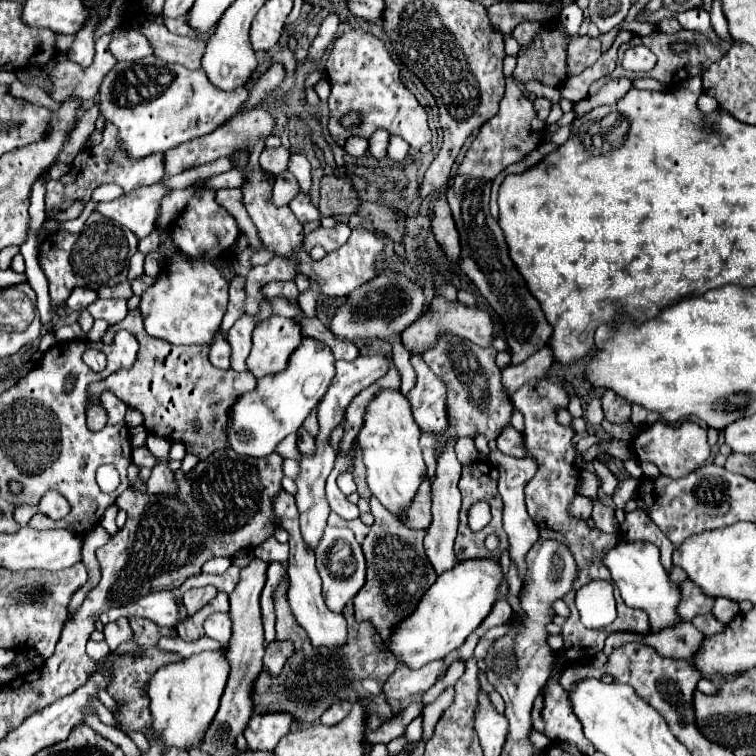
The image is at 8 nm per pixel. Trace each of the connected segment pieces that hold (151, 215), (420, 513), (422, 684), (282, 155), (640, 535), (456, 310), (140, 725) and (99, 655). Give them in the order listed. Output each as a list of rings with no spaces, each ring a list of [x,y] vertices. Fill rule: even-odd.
[[[161,183],[139,187],[115,201],[97,203],[95,211],[117,221],[119,225],[125,225],[137,235],[137,239],[143,239],[155,229],[157,207],[161,197],[165,197],[165,193],[169,191]]]
[[[425,479],[417,491],[417,499],[413,499],[413,507],[405,511],[405,519],[401,519],[409,529],[427,529],[431,523],[431,483]]]
[[[431,661],[421,669],[409,669],[405,665],[399,665],[389,679],[383,685],[383,693],[389,701],[393,699],[405,699],[413,695],[421,695],[427,689],[433,687],[437,681],[437,675],[443,671],[441,661]]]
[[[281,145],[281,147],[267,147],[263,149],[261,157],[259,157],[259,165],[265,167],[265,171],[269,171],[271,175],[279,175],[287,169],[287,163],[289,163],[289,151]]]
[[[637,507],[635,511],[625,515],[625,521],[619,527],[619,535],[623,539],[641,539],[657,545],[661,549],[661,563],[665,569],[671,569],[671,555],[675,551],[673,543],[663,535],[663,531],[649,519],[649,515],[643,511],[643,507]]]
[[[439,295],[439,297],[433,297],[433,301],[429,303],[429,309],[421,315],[421,319],[403,331],[401,339],[403,339],[403,345],[409,353],[419,355],[419,353],[433,349],[437,345],[437,339],[445,333],[453,333],[453,335],[459,335],[463,339],[469,339],[479,347],[489,347],[493,341],[493,321],[491,321],[487,311],[467,307],[461,301],[449,301],[449,299]]]
[[[133,617],[129,619],[131,621],[131,627],[133,627],[133,633],[135,633],[135,643],[137,647],[143,651],[143,655],[135,657],[131,653],[125,653],[125,655],[115,655],[113,657],[113,665],[111,665],[111,677],[109,677],[109,687],[107,687],[107,693],[115,699],[117,703],[117,711],[113,713],[119,729],[123,733],[127,731],[143,731],[149,723],[151,723],[151,713],[149,713],[149,699],[147,695],[143,695],[143,687],[149,683],[149,679],[153,677],[153,673],[163,667],[163,665],[169,665],[169,663],[175,663],[175,661],[183,661],[183,657],[179,653],[171,653],[171,651],[161,651],[159,649],[159,639],[161,637],[177,637],[175,633],[175,627],[159,627],[155,625],[153,621],[149,619],[141,619],[141,617]]]
[[[89,640],[89,643],[87,643],[87,655],[89,655],[93,661],[103,659],[103,657],[107,657],[109,653],[111,653],[111,649],[109,649],[109,645],[107,645],[105,641],[95,643],[95,641]]]

